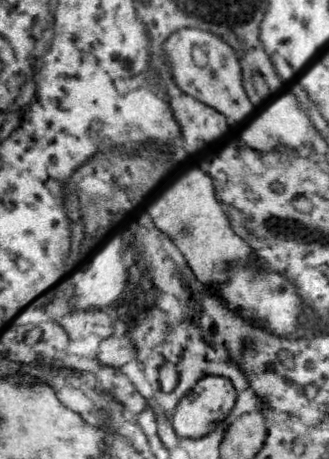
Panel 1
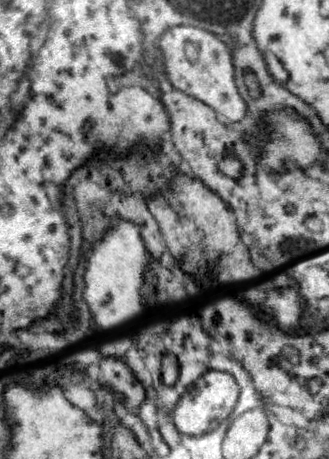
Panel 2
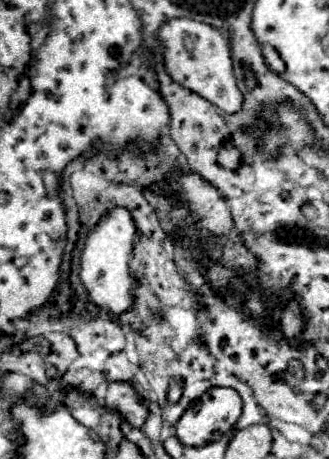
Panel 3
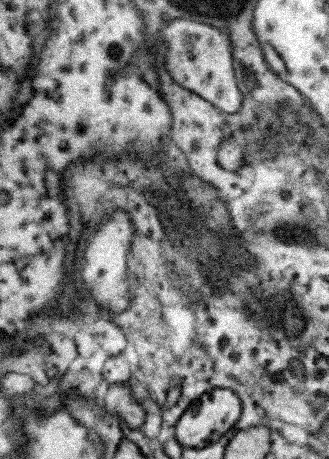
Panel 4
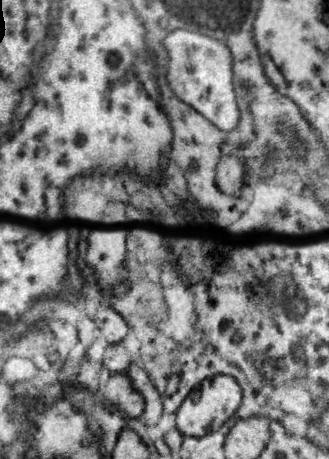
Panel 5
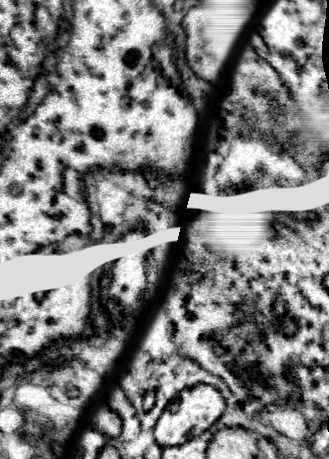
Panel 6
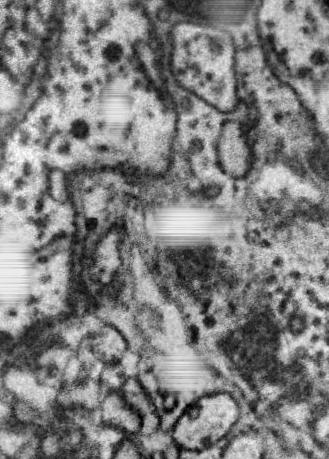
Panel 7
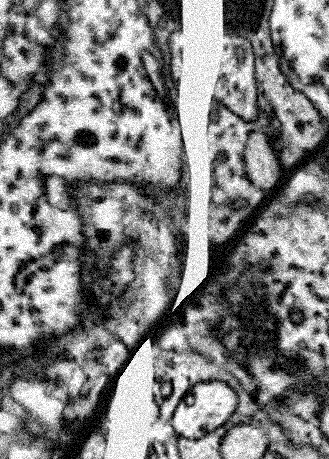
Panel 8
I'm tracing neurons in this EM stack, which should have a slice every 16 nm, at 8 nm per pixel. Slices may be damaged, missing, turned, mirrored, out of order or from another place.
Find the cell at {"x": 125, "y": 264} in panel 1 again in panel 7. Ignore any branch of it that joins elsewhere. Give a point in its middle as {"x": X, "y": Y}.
{"x": 107, "y": 257}

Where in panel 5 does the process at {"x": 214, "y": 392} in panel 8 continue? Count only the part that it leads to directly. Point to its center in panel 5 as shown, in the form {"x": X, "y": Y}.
{"x": 205, "y": 411}

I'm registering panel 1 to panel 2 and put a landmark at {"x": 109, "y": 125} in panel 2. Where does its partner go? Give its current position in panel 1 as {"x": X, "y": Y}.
{"x": 116, "y": 127}

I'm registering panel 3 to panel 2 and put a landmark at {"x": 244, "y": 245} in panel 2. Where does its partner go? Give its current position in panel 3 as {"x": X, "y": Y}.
{"x": 239, "y": 229}

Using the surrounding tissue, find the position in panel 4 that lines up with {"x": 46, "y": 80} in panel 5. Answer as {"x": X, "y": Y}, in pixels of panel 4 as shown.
{"x": 47, "y": 72}

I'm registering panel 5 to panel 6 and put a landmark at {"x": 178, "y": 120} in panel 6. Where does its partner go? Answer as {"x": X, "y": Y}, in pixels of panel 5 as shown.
{"x": 156, "y": 133}

